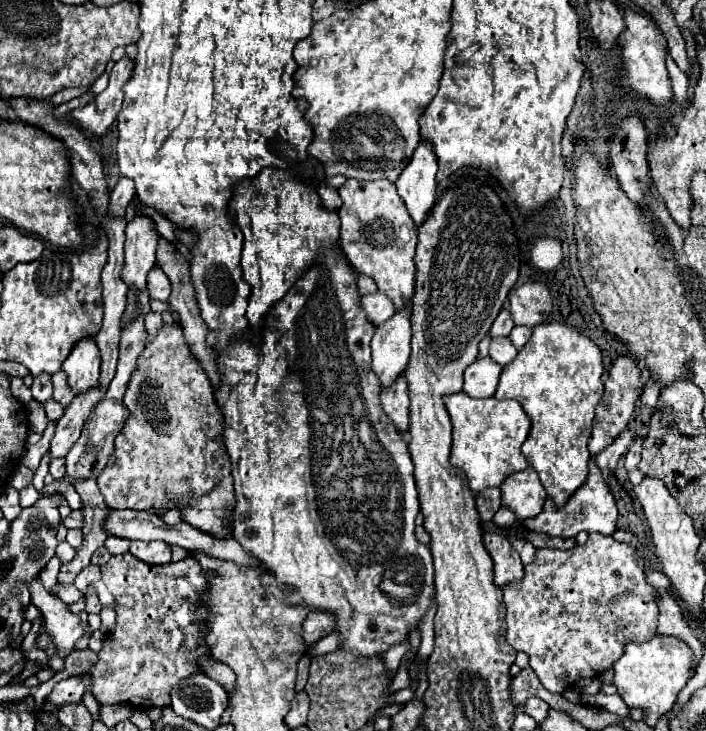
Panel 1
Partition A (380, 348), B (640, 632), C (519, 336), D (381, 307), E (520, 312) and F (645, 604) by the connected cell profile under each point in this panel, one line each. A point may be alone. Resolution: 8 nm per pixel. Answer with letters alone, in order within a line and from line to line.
A
B F
C
D
E

